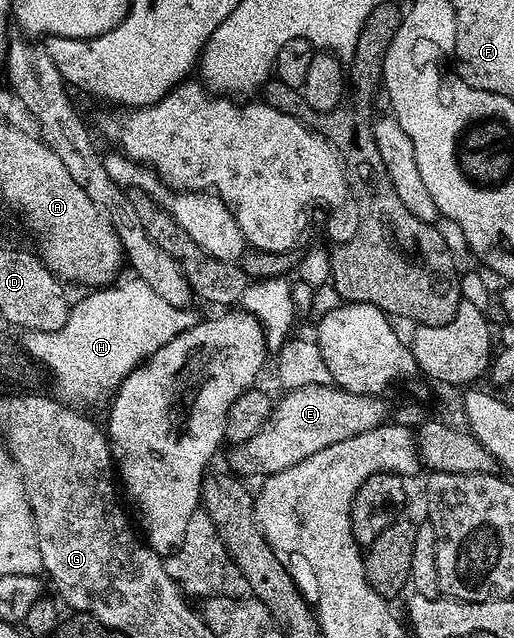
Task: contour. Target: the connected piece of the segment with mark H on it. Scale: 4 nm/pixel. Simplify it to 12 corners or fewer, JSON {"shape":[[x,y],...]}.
{"shape":[[139,278],[89,291],[25,353],[66,405],[109,395],[200,320]]}

